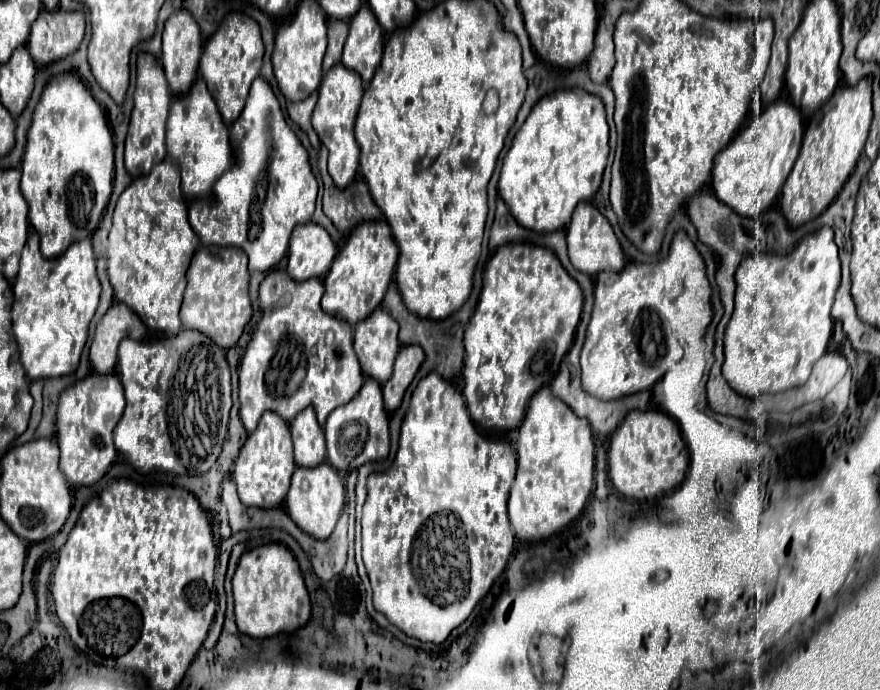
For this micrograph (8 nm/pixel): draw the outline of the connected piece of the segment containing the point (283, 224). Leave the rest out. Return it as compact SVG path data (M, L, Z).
M262 76L254 80L246 106L230 130L230 138L238 152L236 180L240 190L226 194L226 178L220 180L216 204L208 200L190 204L190 226L202 244L242 248L250 258L248 270L264 272L284 258L294 226L306 224L312 218L318 184L312 176L306 150L286 124L280 102Z

